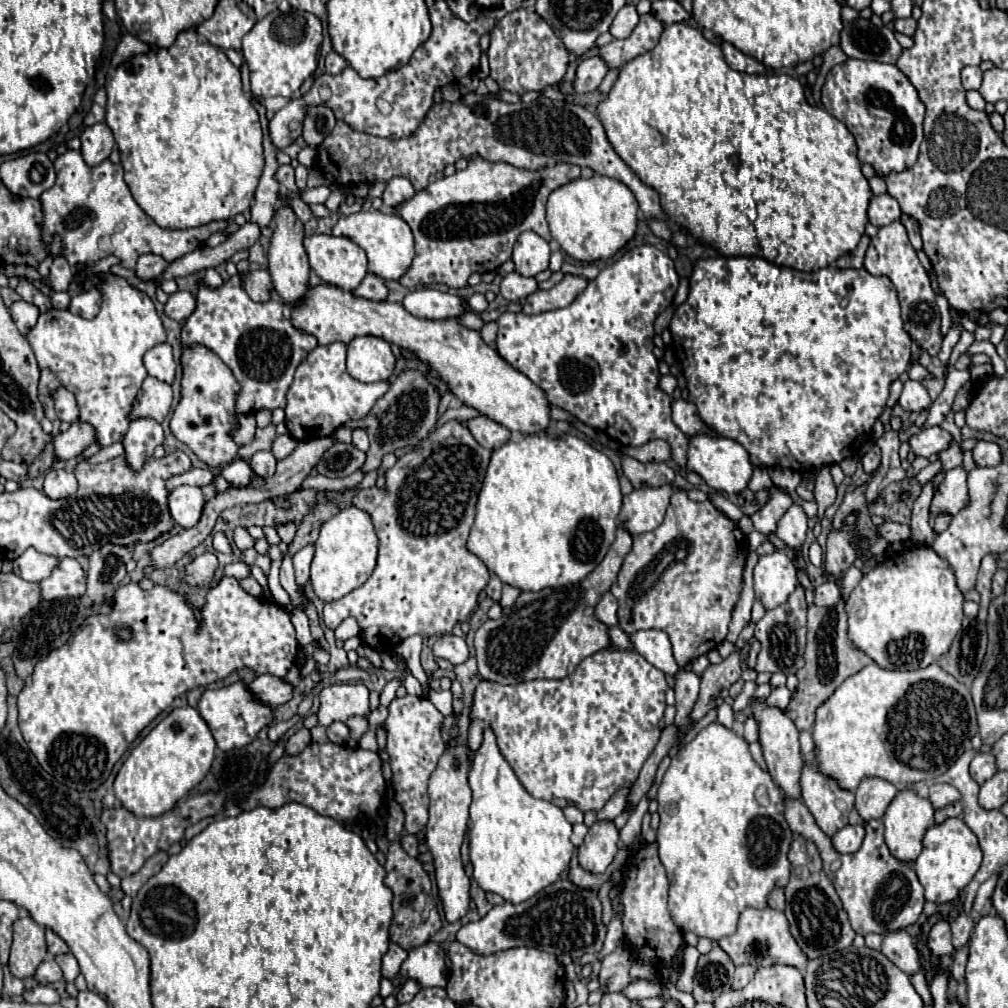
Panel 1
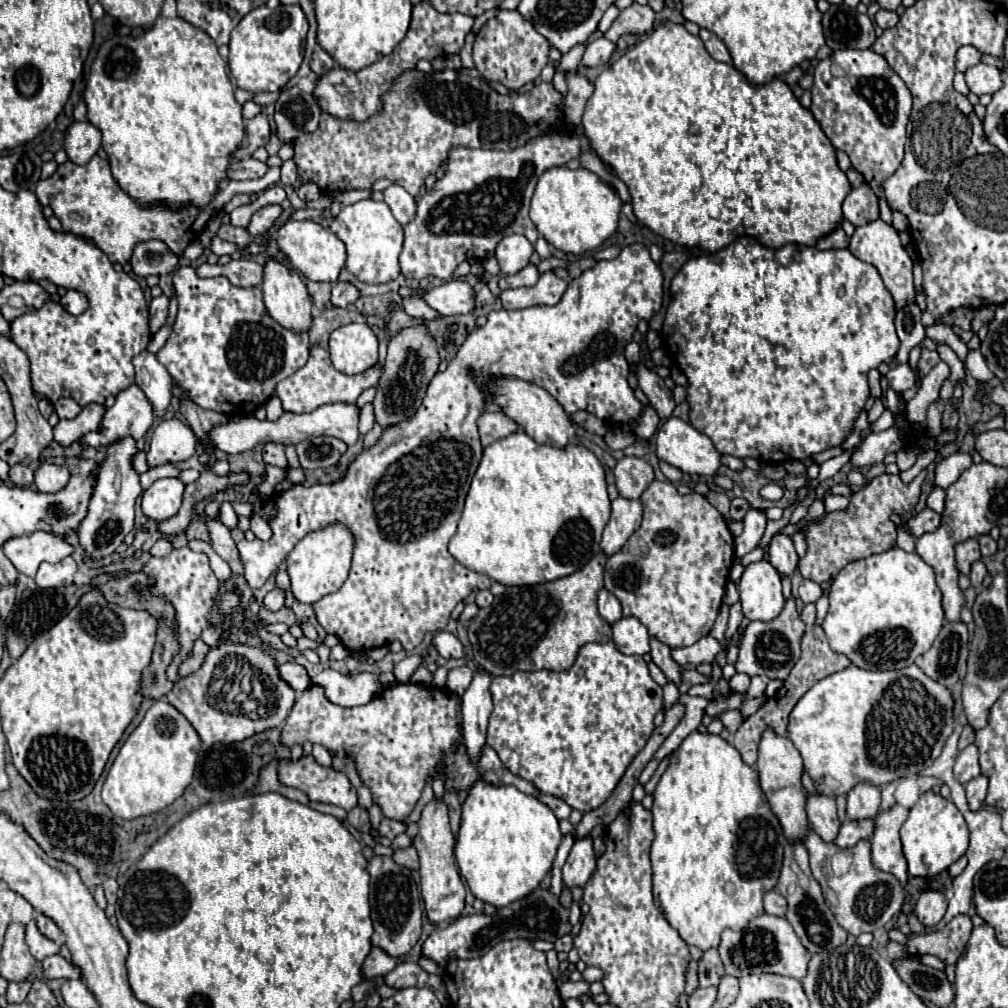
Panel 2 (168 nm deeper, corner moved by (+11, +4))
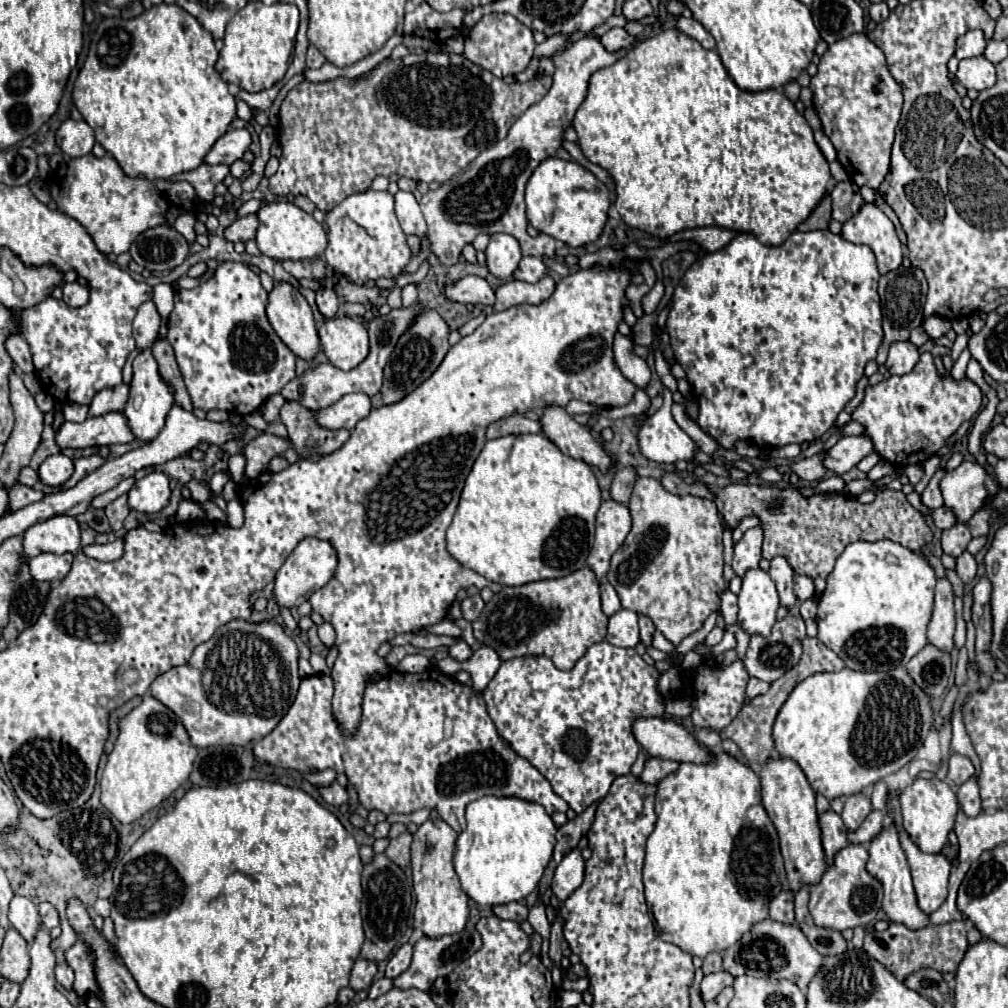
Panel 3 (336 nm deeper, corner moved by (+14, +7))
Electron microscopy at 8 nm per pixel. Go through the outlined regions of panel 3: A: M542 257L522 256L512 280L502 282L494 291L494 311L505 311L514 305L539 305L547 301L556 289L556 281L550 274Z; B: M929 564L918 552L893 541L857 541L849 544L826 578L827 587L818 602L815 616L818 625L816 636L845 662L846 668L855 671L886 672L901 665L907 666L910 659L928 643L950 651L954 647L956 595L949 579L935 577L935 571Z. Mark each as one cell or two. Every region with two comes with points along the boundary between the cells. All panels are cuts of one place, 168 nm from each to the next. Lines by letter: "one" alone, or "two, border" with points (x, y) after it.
A: two, border (545, 275), (535, 282), (512, 280)
B: two, border (937, 578), (933, 592), (933, 608), (926, 630), (928, 642)

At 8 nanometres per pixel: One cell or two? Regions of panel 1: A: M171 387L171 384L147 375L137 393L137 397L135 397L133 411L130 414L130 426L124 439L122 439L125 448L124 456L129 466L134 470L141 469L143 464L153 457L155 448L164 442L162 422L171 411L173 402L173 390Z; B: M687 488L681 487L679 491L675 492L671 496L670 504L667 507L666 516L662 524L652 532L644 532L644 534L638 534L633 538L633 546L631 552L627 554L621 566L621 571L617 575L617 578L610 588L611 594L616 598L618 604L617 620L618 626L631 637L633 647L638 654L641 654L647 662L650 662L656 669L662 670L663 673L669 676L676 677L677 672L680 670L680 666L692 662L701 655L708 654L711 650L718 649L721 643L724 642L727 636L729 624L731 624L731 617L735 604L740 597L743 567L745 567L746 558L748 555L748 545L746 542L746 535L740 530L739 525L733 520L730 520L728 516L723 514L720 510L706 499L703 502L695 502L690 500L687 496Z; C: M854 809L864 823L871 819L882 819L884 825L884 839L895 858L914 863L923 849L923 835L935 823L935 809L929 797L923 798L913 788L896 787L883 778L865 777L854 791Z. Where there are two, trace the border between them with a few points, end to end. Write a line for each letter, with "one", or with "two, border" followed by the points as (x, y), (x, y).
A: two, border (130, 421), (135, 417), (152, 417), (161, 423)
B: two, border (630, 635), (640, 629), (660, 629), (668, 638), (671, 644), (672, 656), (679, 667)
C: two, border (899, 788), (886, 807), (882, 818)

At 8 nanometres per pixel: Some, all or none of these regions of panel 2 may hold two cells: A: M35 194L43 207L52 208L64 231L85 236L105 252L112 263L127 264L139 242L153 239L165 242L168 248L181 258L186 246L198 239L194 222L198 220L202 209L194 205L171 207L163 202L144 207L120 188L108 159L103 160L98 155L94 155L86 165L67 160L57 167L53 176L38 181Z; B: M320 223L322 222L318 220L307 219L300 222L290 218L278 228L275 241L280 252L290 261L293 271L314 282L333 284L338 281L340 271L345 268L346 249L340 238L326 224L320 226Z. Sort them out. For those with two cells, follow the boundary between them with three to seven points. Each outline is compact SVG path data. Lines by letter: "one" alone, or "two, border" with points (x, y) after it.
A: one
B: one

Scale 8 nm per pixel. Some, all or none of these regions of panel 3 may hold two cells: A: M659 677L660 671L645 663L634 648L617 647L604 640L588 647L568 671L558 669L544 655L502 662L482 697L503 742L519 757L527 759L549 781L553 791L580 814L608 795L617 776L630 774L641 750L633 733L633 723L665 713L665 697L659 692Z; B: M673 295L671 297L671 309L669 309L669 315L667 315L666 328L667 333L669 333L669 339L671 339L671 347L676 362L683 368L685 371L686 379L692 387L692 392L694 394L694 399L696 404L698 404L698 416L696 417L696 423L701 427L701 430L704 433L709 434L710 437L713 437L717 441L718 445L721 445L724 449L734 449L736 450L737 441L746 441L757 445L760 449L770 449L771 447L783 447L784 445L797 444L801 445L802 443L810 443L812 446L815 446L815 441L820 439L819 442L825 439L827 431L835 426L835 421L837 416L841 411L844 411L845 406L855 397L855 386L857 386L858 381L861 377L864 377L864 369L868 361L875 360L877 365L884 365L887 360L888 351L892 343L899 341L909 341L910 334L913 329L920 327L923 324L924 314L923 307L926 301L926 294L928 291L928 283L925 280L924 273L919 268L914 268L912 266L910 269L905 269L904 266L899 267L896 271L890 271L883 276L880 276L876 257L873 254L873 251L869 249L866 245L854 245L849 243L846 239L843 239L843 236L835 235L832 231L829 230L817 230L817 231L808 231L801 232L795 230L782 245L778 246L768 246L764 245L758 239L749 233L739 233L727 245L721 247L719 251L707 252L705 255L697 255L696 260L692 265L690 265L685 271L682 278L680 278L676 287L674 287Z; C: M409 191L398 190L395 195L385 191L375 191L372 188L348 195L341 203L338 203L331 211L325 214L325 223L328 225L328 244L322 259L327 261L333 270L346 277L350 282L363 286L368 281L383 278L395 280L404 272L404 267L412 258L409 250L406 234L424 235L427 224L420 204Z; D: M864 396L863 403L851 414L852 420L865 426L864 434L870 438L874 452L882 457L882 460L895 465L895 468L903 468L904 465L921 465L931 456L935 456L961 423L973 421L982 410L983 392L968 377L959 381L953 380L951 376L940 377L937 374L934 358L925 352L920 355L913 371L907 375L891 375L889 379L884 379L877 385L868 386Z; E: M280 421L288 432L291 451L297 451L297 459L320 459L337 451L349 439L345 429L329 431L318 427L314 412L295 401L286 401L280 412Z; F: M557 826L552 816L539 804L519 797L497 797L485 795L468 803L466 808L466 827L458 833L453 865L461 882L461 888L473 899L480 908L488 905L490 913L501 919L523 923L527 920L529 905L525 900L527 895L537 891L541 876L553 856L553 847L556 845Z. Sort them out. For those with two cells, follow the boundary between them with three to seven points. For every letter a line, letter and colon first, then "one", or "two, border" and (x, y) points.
A: one
B: two, border (880, 276), (877, 282), (877, 291), (884, 336), (877, 349), (875, 359)
C: two, border (394, 196), (394, 214), (400, 227), (406, 233)
D: one
E: one
F: two, border (524, 901), (505, 902), (489, 907)

